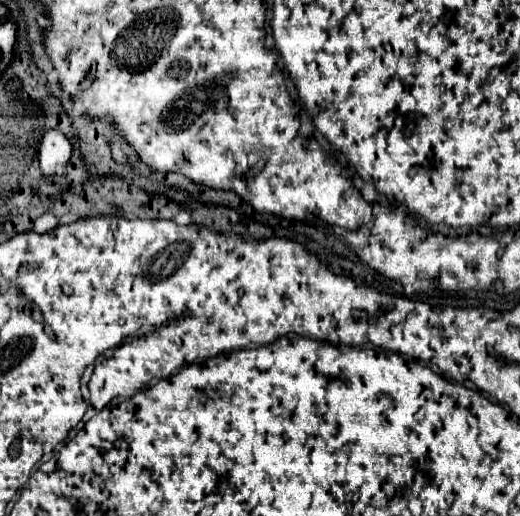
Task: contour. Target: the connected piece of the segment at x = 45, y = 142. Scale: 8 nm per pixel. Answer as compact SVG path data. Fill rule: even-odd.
M47 129L43 133L41 145L39 145L39 167L45 177L51 177L59 171L63 171L65 163L71 157L71 143L69 139L55 129Z

